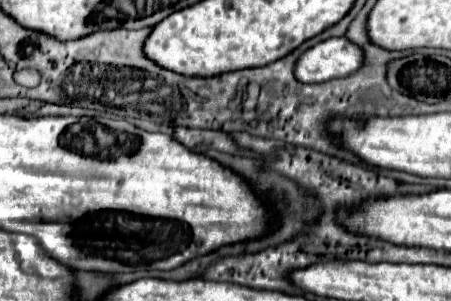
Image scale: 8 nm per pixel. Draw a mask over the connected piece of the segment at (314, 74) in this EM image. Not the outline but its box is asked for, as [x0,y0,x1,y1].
[296,38,366,82]

